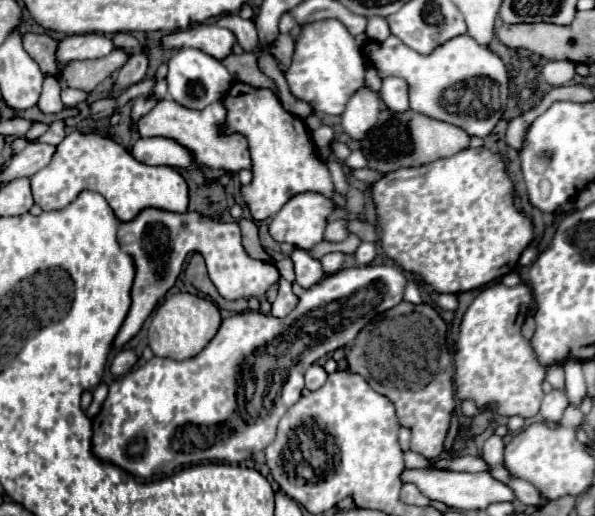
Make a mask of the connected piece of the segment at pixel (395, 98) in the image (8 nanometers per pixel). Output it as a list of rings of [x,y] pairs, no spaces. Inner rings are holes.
[[[384,77],[380,97],[386,107],[394,113],[402,113],[408,109],[408,85],[400,77]]]

